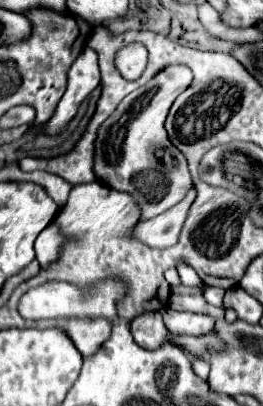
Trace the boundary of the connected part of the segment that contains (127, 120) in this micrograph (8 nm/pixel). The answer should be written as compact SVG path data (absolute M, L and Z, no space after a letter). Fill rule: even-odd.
M167 65L145 87L127 95L97 131L93 159L95 179L113 189L131 193L143 211L141 219L149 219L171 209L189 193L189 189L193 189L187 159L177 147L173 147L165 131L165 119L173 101L187 89L187 85L191 85L191 81L193 75L189 67ZM159 149L167 149L167 163L155 161L155 153L159 153Z

